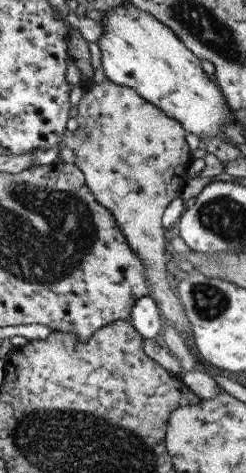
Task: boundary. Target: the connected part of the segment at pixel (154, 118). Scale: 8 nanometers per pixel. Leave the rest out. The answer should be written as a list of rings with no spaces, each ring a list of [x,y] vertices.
[[[106,77],[99,84],[92,81],[85,84],[85,93],[75,106],[76,115],[73,118],[77,122],[77,127],[84,128],[86,130],[84,134],[88,136],[84,137],[82,144],[73,150],[74,166],[83,174],[84,184],[91,191],[93,199],[111,214],[118,230],[124,236],[124,242],[143,264],[145,279],[151,290],[148,295],[152,297],[165,324],[174,328],[176,333],[185,336],[191,332],[191,324],[181,308],[181,302],[172,293],[170,283],[166,281],[167,271],[164,262],[169,255],[167,244],[169,234],[161,225],[161,217],[166,206],[174,198],[179,197],[187,179],[186,170],[192,158],[184,141],[185,130],[180,123],[168,118],[157,106],[144,100],[133,88],[114,84]]]

